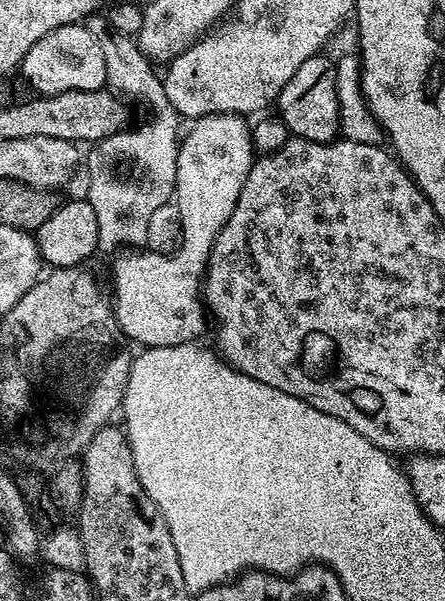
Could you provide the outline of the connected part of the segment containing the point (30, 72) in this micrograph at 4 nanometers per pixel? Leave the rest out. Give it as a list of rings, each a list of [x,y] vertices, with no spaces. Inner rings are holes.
[[[84,23],[59,26],[59,30],[43,34],[43,38],[39,38],[39,42],[35,42],[35,46],[31,46],[21,59],[20,72],[37,96],[57,96],[60,92],[71,90],[99,92],[106,87],[103,50],[96,34]]]

